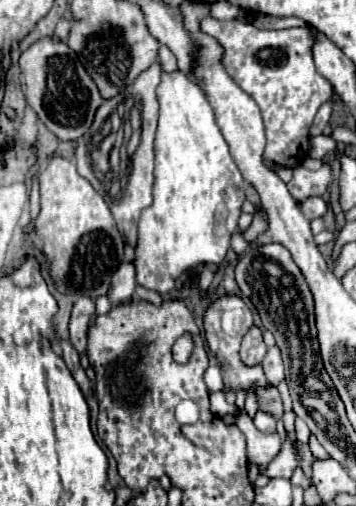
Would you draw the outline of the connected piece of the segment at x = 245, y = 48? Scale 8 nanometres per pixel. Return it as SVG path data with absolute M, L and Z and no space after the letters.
M205 16L201 20L201 30L221 42L221 46L223 46L221 64L225 66L227 74L261 108L261 116L263 116L263 124L265 124L265 136L267 136L267 146L265 146L263 158L269 162L275 162L279 166L287 166L287 168L299 166L303 162L303 158L307 156L307 150L309 150L309 126L313 122L313 116L317 114L319 106L333 96L333 88L331 88L329 80L317 72L315 62L313 62L313 46L315 46L317 36L307 28L259 30L253 24L245 24L239 20L219 22L211 16Z

